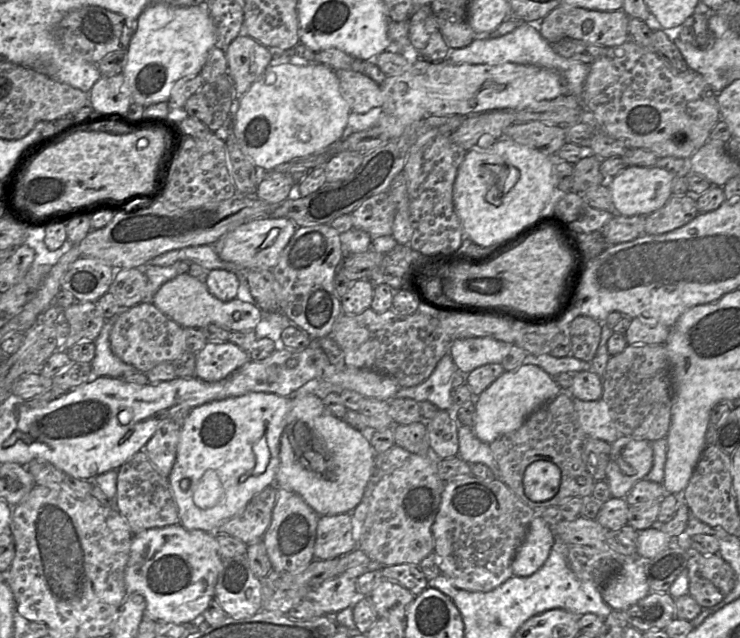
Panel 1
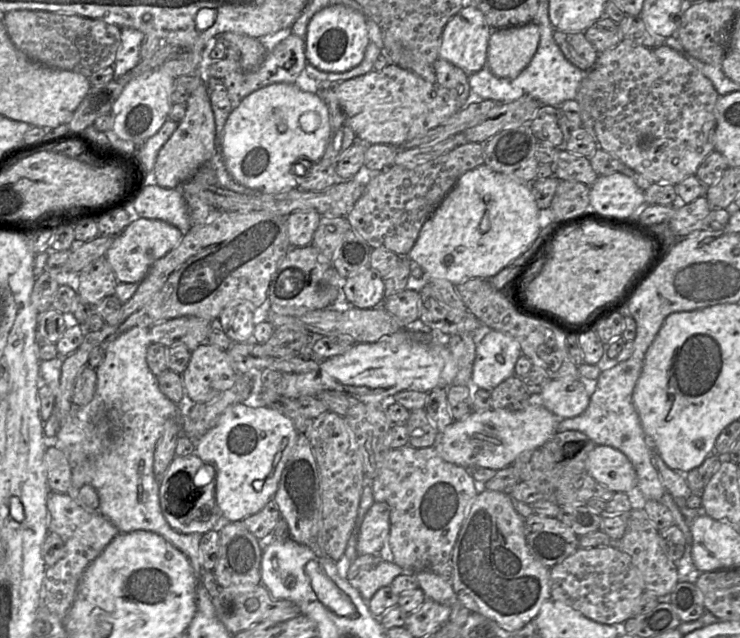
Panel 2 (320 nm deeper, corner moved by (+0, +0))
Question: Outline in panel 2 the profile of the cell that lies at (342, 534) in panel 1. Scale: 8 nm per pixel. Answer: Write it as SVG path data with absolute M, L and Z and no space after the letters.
M374 502L367 511L360 527L357 553L362 555L381 555L386 552L390 532L390 508L385 502Z

